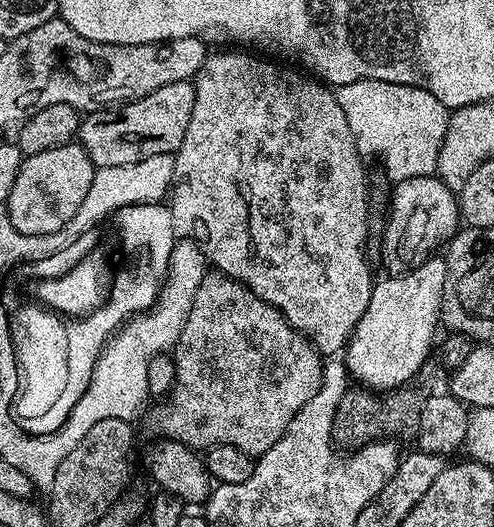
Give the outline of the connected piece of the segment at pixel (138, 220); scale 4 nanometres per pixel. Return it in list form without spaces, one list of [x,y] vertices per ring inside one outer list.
[[[140,203],[139,205],[124,206],[117,211],[113,221],[123,231],[123,247],[127,251],[140,249],[141,257],[145,263],[137,267],[138,275],[128,282],[126,296],[121,299],[113,299],[113,313],[128,312],[129,315],[144,314],[161,291],[161,284],[165,282],[169,274],[169,264],[172,262],[173,249],[179,235],[178,222],[171,212],[171,208],[163,203]]]

